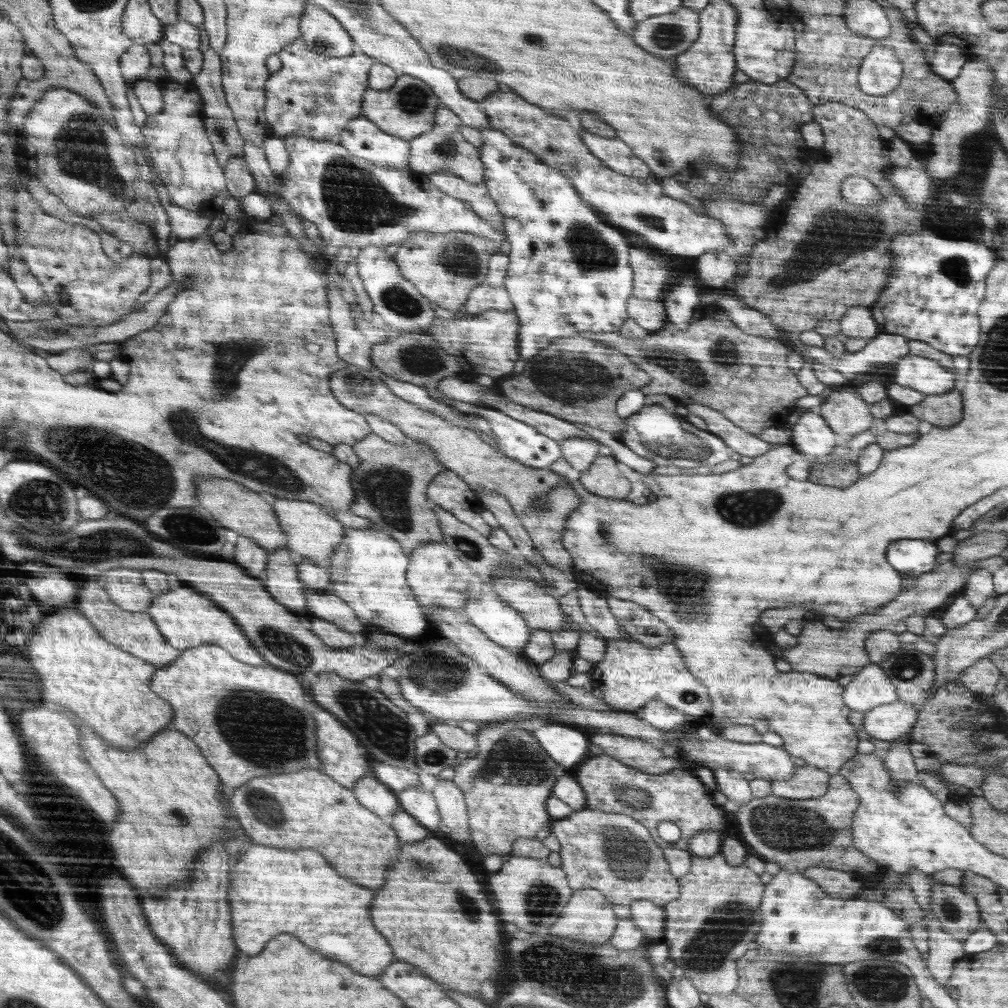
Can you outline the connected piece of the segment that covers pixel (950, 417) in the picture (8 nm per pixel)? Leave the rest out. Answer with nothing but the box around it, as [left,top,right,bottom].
[908,390,962,426]

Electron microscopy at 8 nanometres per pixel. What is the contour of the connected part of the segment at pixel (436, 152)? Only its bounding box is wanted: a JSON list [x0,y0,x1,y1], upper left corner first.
[409,126,485,184]

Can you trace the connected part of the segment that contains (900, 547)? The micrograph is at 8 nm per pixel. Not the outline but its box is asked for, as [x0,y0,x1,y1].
[888,539,941,574]

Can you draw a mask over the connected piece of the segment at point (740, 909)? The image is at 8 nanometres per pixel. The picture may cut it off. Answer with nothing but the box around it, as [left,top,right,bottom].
[663,851,768,995]

